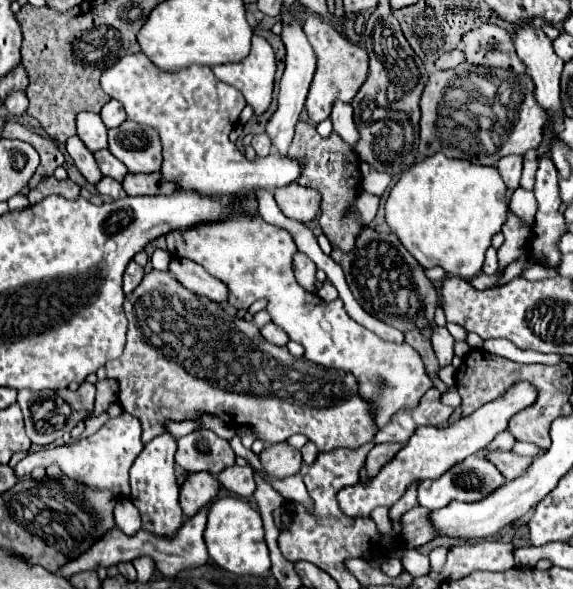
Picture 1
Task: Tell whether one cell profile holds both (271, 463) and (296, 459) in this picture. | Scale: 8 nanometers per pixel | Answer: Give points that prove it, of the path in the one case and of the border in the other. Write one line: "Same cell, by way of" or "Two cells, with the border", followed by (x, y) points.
Same cell, by way of (284, 461)

